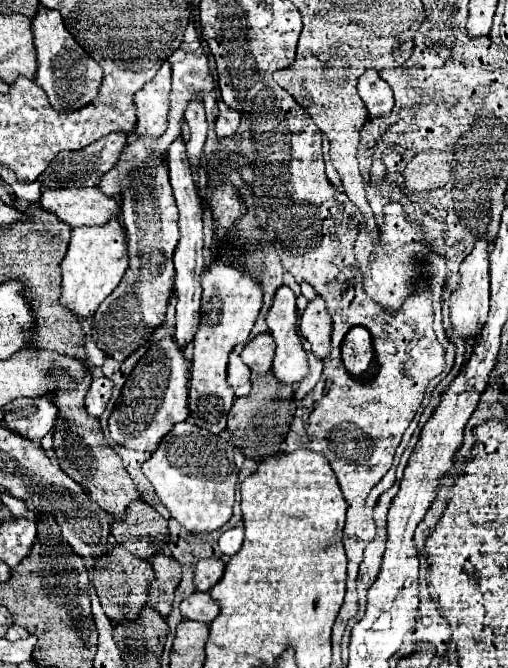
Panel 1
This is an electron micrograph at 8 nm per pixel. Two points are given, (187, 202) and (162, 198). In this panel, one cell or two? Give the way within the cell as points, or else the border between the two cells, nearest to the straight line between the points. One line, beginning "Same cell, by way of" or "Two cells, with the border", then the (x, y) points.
Two cells, with the border (166, 154), (170, 184), (172, 185), (174, 198), (179, 210), (179, 242), (173, 259), (175, 281)

